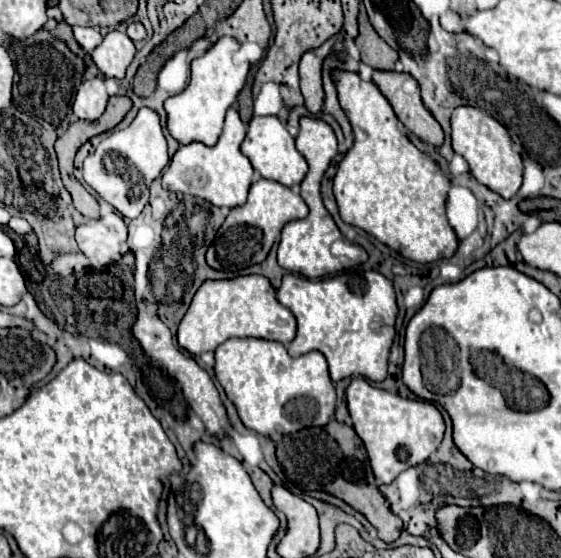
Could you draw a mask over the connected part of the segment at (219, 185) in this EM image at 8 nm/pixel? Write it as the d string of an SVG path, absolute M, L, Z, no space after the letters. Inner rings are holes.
M234 108L228 110L226 122L224 122L224 132L218 140L216 146L208 148L204 144L190 144L190 146L180 146L180 150L174 154L170 160L168 168L164 170L162 176L162 186L172 192L182 192L182 194L192 194L196 198L204 198L214 206L226 206L226 208L236 208L244 204L248 198L248 190L254 182L254 168L246 156L240 152L240 144L246 136L246 124L240 120L238 112Z

